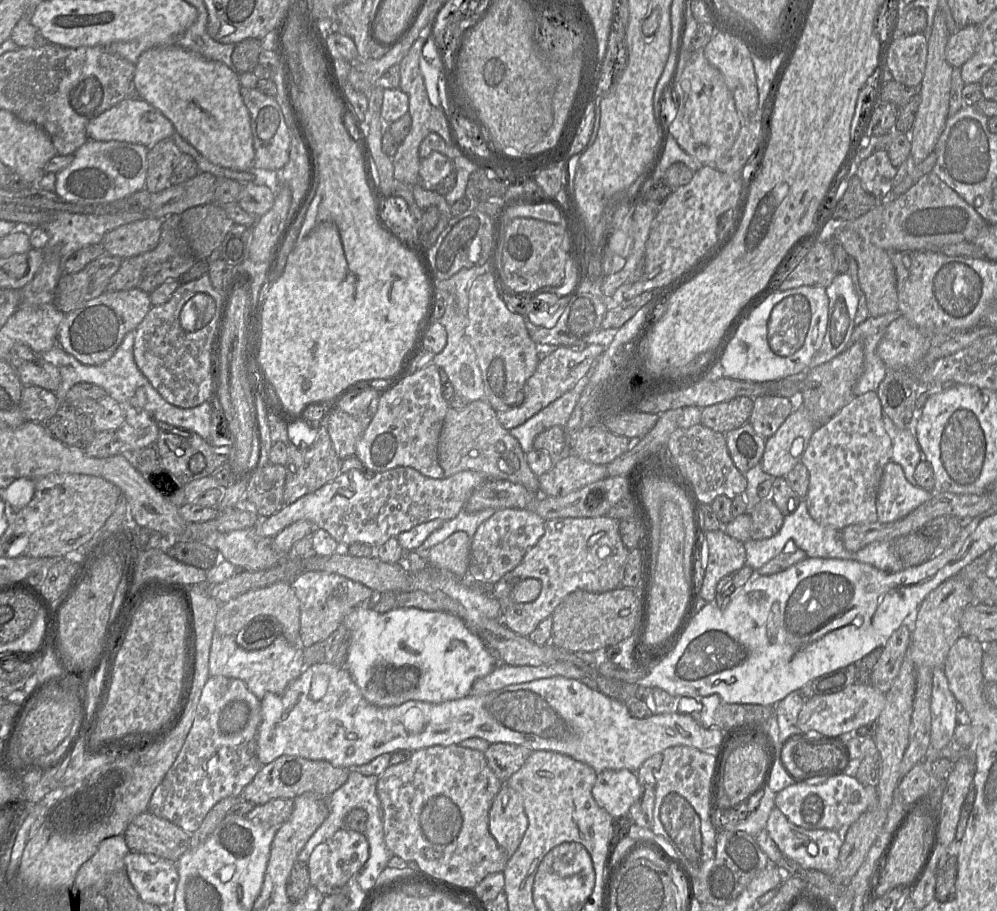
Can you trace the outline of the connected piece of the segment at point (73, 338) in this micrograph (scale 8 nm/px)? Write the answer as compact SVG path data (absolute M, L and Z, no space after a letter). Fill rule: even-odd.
M140 289L106 291L65 314L58 328L58 345L87 365L101 365L110 359L124 336L137 328L150 308L150 293Z

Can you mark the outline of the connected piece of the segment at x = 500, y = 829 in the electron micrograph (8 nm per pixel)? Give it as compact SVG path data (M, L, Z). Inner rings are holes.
M503 783L489 810L489 831L508 859L519 847L527 827L521 797Z

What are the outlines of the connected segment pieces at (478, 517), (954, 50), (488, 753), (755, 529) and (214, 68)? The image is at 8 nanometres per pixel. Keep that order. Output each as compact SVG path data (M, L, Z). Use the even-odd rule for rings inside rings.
M462 509L459 514L448 521L434 532L432 532L423 542L422 546L416 550L419 553L426 553L431 547L443 542L455 532L463 531L472 538L477 528L494 513L495 509L485 509L479 512L470 513Z
M968 25L949 36L945 55L947 62L959 69L975 53L979 43L979 25Z
M492 743L484 752L488 766L495 776L506 782L518 771L533 751L522 745Z
M761 499L746 514L751 517L751 540L764 540L776 535L785 517L771 499Z
M156 46L139 57L135 64L133 81L139 98L168 118L176 133L210 162L237 171L252 169L255 150L250 114L241 96L239 73L233 68L177 46Z

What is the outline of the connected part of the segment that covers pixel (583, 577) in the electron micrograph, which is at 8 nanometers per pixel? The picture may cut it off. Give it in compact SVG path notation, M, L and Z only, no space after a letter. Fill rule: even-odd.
M608 516L595 518L557 518L545 521L545 531L539 541L525 554L521 563L505 574L492 587L493 596L502 607L501 621L516 634L527 637L539 623L551 617L555 608L570 593L583 590L592 593L603 593L619 588L624 577L625 564L629 550L623 544L619 533L619 521ZM534 578L541 582L541 592L536 600L529 603L516 603L511 600L513 587L521 580Z

